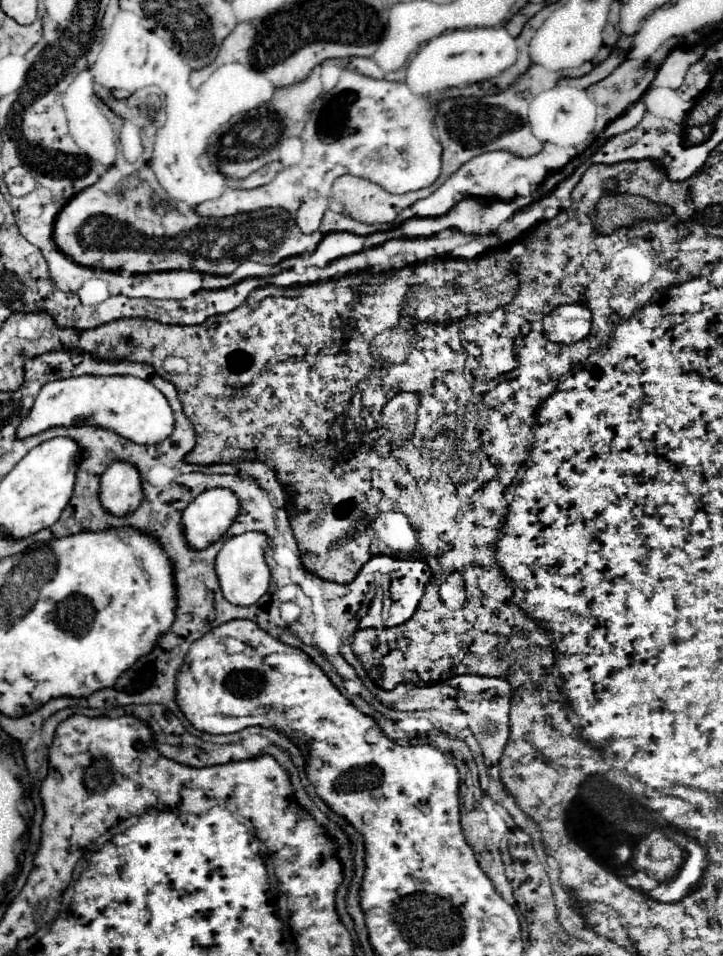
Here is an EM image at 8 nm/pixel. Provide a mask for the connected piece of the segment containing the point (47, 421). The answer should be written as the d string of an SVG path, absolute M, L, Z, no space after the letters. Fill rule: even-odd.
M83 375L43 385L39 395L35 397L29 415L17 427L17 437L25 439L57 425L65 427L65 425L77 425L81 421L85 425L101 425L103 429L121 433L121 437L139 445L155 445L167 439L175 425L173 411L167 399L149 381L137 377L121 377L121 375L113 377Z

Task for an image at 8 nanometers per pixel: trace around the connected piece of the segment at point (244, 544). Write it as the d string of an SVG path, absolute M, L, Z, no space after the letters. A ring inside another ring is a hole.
M253 531L231 537L223 543L223 547L217 555L217 561L215 561L215 571L219 577L223 597L231 605L241 605L241 607L255 605L267 593L271 573L267 569L265 557L263 557L265 543L267 543L267 537L263 533L253 533Z

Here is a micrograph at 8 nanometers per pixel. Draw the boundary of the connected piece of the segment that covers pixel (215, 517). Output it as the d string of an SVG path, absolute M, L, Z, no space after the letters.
M209 489L199 497L195 497L187 505L181 517L181 525L185 525L185 539L189 541L189 549L205 549L215 541L219 541L237 515L239 515L239 501L229 489Z

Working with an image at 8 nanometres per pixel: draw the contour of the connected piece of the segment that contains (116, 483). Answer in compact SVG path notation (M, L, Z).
M115 461L101 477L99 497L101 505L105 505L105 509L109 509L109 513L115 517L125 517L137 509L143 499L141 477L137 469L129 463Z

